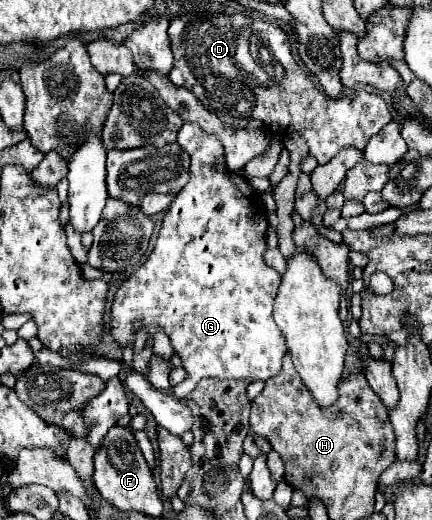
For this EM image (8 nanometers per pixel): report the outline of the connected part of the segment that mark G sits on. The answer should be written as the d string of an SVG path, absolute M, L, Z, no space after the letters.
M184 124L178 130L178 144L192 160L190 182L176 194L174 202L166 210L150 258L116 290L110 310L110 332L116 342L126 348L136 340L136 322L140 322L142 328L150 324L162 326L176 356L182 360L182 368L188 372L188 378L172 388L174 396L184 400L206 376L246 382L268 380L280 374L282 358L288 350L280 328L272 318L280 274L264 262L268 212L262 210L260 200L252 200L255 192L243 176L226 168L216 168L224 154L224 148L216 142L216 138L202 134L196 124Z

